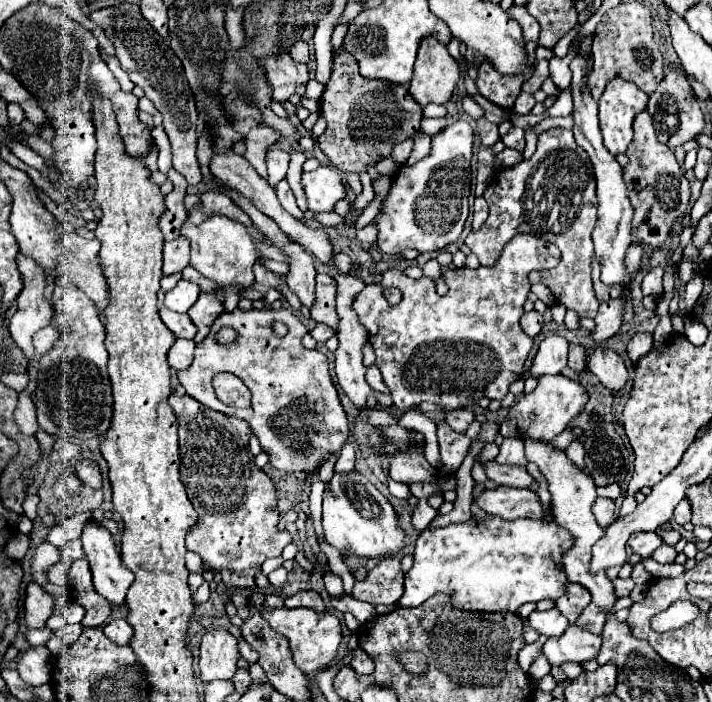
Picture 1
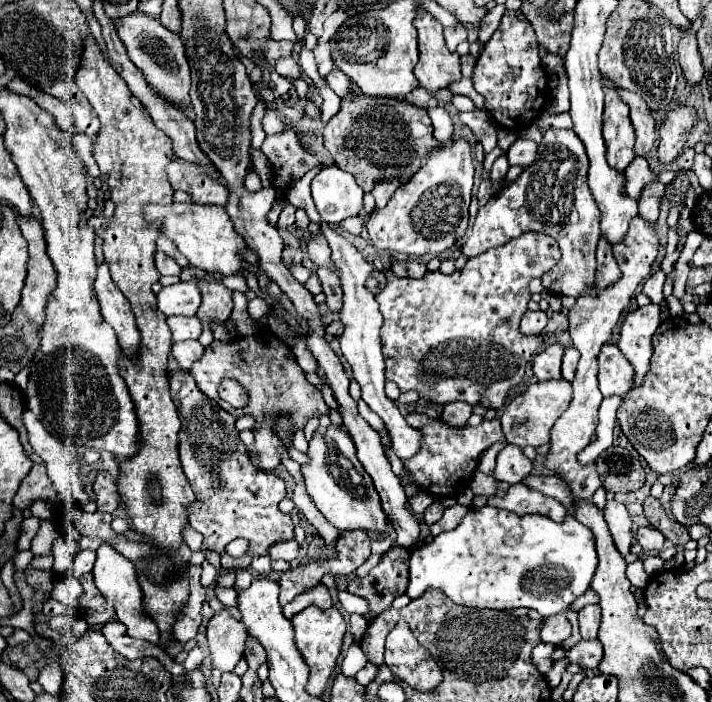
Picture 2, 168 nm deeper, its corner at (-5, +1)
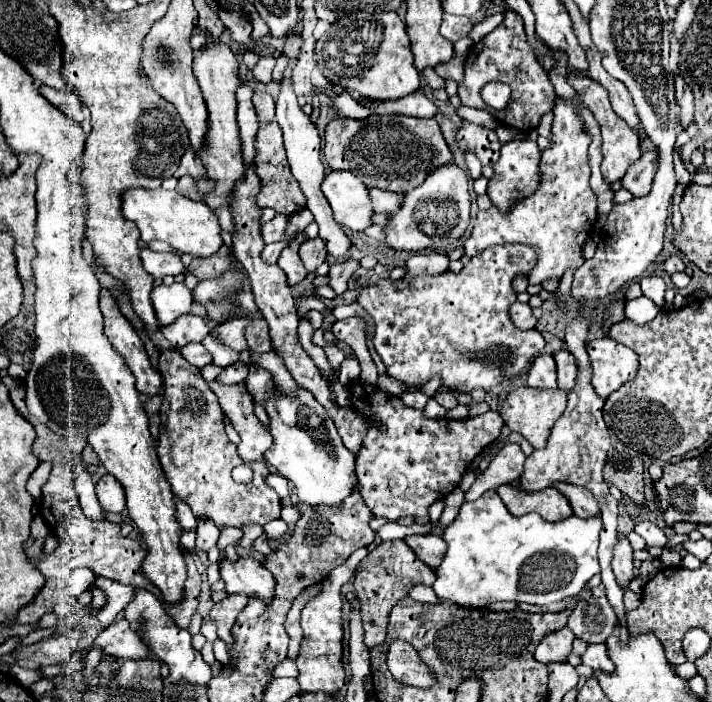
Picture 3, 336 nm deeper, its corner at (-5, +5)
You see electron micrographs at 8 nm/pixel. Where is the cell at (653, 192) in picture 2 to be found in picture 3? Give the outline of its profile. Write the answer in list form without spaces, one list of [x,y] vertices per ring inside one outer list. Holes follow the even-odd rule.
[[[646,151],[636,163],[632,163],[630,171],[626,171],[626,175],[622,177],[622,187],[628,189],[634,197],[648,195],[652,189],[656,165],[658,165],[656,151]]]

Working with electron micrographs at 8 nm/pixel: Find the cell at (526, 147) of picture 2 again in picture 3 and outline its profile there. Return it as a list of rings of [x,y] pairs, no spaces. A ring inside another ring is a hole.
[[[530,139],[510,141],[510,143],[502,145],[500,159],[498,159],[498,163],[494,163],[492,169],[494,169],[494,175],[488,179],[488,197],[494,207],[508,211],[508,207],[514,207],[514,203],[518,203],[518,199],[530,197],[538,189],[538,183],[542,179],[540,149]]]

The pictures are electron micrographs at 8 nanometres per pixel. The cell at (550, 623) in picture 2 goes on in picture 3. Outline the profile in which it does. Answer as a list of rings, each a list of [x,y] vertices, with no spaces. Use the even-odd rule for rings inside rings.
[[[564,627],[560,631],[554,631],[550,635],[544,637],[544,641],[536,647],[536,653],[534,657],[540,661],[540,663],[566,663],[568,661],[568,655],[572,653],[572,641],[574,641],[574,635]]]

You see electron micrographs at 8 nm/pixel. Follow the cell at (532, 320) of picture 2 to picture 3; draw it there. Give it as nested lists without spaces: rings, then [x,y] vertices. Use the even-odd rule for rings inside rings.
[[[514,301],[510,305],[510,321],[518,329],[534,329],[534,325],[536,325],[536,317],[532,315],[530,305],[528,303],[520,303],[520,301]]]

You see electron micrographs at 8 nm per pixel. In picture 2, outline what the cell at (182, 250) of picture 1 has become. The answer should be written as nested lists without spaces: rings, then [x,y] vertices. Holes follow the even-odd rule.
[[[156,251],[154,261],[156,261],[156,269],[160,271],[160,275],[180,275],[182,273],[182,267],[162,251]]]

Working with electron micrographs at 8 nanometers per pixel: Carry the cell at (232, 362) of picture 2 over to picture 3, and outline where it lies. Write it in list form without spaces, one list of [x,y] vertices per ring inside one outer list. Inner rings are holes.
[[[212,381],[210,389],[218,397],[224,415],[242,437],[238,455],[244,461],[264,461],[264,453],[270,449],[270,431],[266,431],[266,427],[254,417],[252,397],[246,391],[246,385],[220,385]]]

